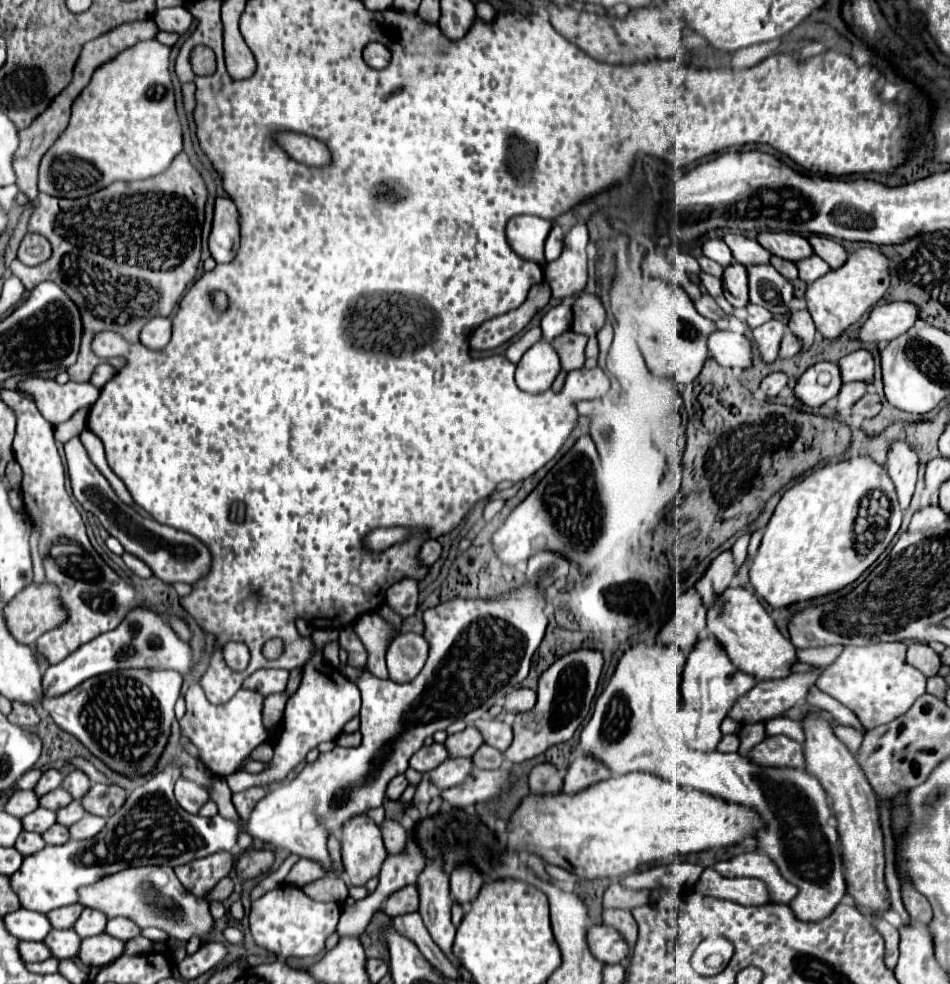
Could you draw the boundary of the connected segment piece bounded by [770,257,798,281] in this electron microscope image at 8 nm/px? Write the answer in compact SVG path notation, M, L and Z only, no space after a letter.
M772 257L770 263L772 263L772 267L778 269L788 281L798 279L798 269L796 269L794 263L790 263L790 261L786 261L786 259L780 259L780 257Z

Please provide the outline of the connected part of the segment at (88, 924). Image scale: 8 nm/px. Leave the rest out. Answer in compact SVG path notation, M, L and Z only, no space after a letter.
M84 909L82 915L78 917L76 925L74 925L74 931L86 939L86 937L94 937L94 935L100 935L104 933L106 929L106 923L108 923L108 917L94 911L94 909Z

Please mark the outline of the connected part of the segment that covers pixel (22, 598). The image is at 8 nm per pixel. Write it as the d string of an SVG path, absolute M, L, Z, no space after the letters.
M32 581L24 591L20 591L4 609L4 619L6 625L10 629L10 633L14 635L14 639L18 643L24 645L34 645L38 641L38 637L42 637L46 631L52 631L54 627L60 627L66 619L68 619L68 611L62 603L62 599L58 599L58 589L54 587L54 583L44 581L44 583L36 583Z

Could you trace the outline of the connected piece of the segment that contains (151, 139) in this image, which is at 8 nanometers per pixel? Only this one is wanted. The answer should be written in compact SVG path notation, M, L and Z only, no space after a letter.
M142 41L136 47L126 49L114 61L96 69L90 85L80 93L72 105L72 117L66 131L56 139L50 151L40 163L40 193L54 197L86 197L114 181L138 181L162 175L174 157L182 153L182 125L176 113L176 97L170 77L170 53L172 47Z

